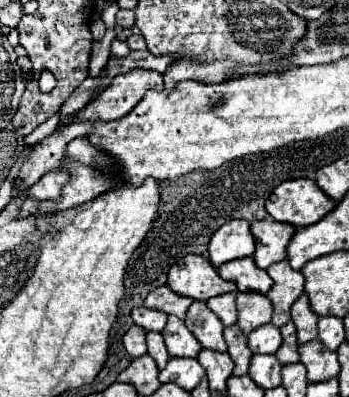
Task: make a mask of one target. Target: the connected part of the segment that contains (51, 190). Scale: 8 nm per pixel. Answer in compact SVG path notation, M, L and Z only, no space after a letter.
M47 172L35 186L29 188L29 196L35 200L55 200L61 194L61 186L67 182L67 172Z

